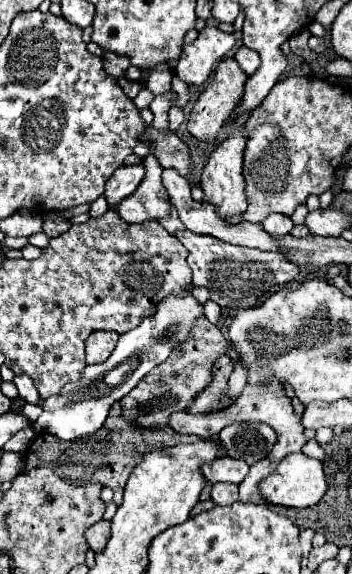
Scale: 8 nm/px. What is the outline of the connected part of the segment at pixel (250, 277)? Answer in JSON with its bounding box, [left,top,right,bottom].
[175,229,301,309]

